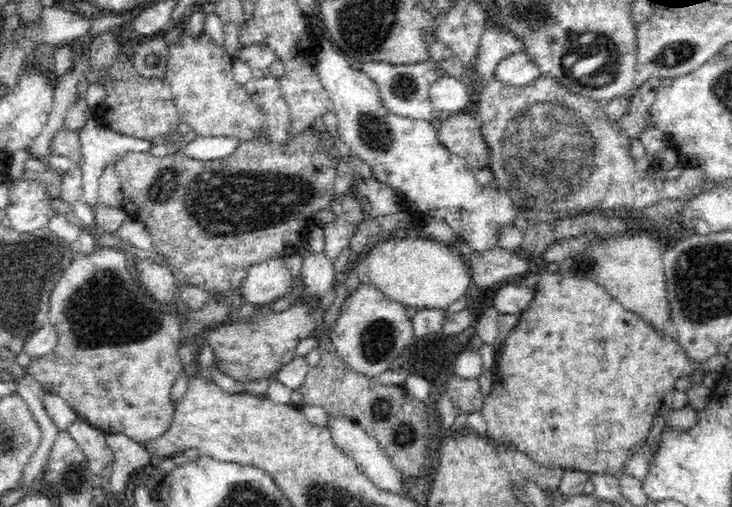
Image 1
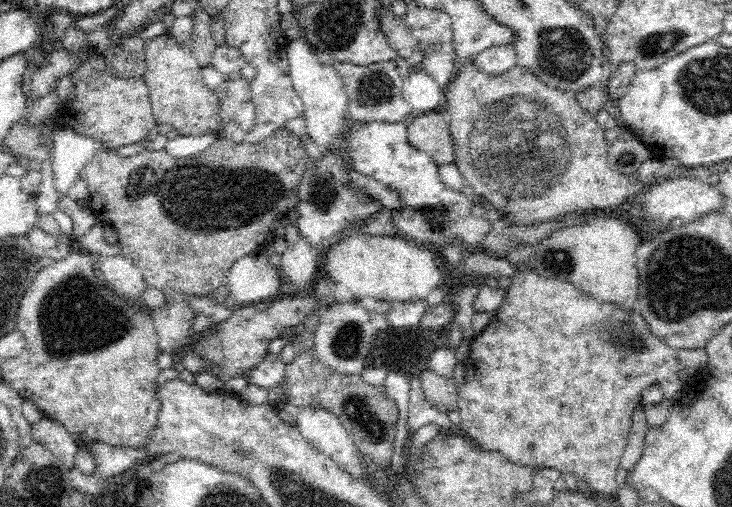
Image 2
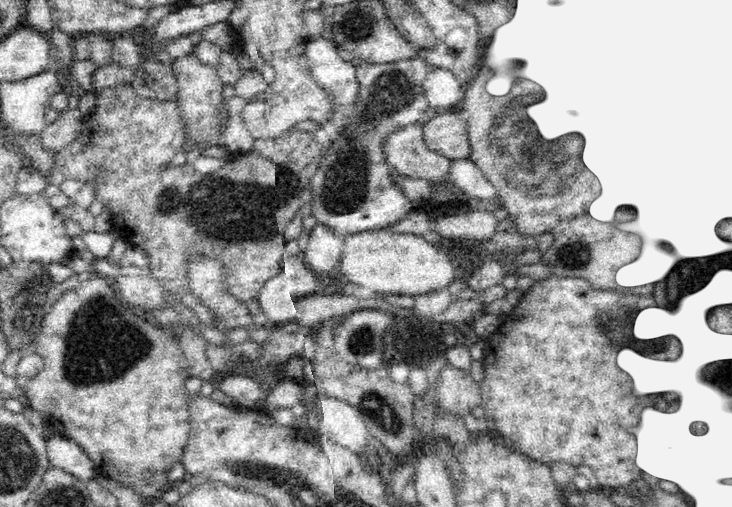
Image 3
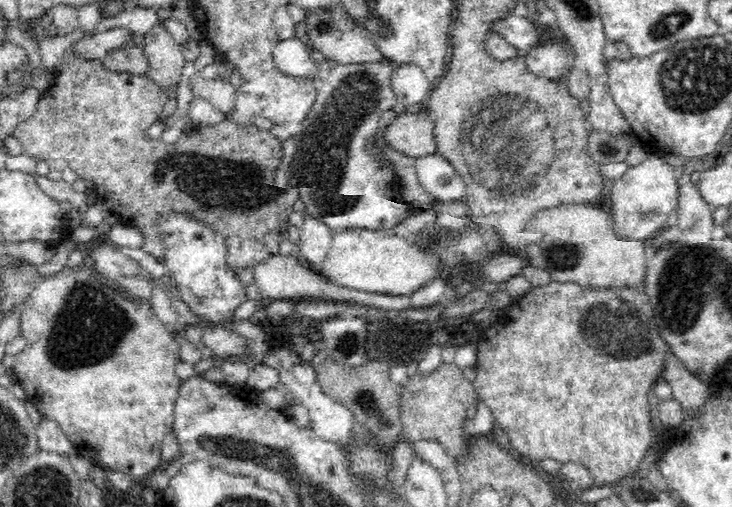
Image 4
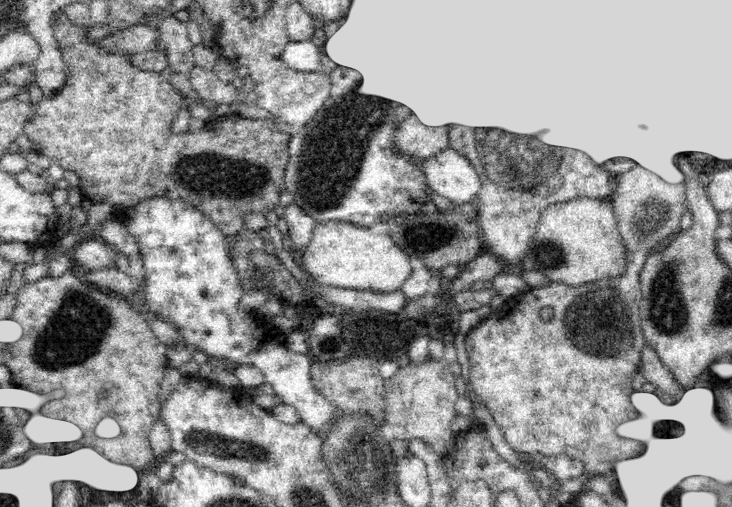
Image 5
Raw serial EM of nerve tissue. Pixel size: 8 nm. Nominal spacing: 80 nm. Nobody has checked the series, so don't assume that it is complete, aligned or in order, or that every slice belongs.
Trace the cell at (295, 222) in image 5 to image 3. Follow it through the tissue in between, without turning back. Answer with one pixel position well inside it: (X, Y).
(325, 248)

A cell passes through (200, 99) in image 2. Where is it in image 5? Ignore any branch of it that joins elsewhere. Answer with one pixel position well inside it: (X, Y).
(174, 34)

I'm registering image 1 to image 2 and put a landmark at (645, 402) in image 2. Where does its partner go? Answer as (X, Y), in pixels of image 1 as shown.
(669, 407)

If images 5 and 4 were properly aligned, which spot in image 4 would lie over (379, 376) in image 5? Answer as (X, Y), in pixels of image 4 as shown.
(391, 377)

